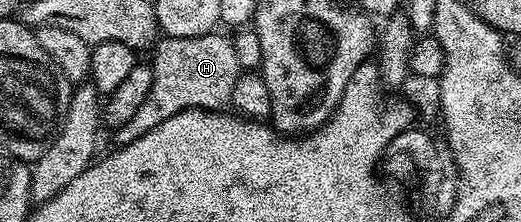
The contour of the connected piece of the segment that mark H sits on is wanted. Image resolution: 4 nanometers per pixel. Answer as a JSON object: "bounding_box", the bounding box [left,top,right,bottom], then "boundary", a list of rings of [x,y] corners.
{"bounding_box":[116,34,243,145],"boundary":[[[221,34],[203,37],[166,35],[156,40],[152,48],[153,59],[151,58],[151,93],[147,93],[147,101],[143,101],[143,106],[136,111],[135,117],[131,117],[127,125],[116,128],[118,144],[124,145],[143,137],[143,133],[151,133],[155,125],[163,125],[163,121],[167,121],[167,117],[175,117],[175,113],[191,109],[219,111],[230,106],[235,81],[243,72],[235,57],[232,38],[228,34]]]}

